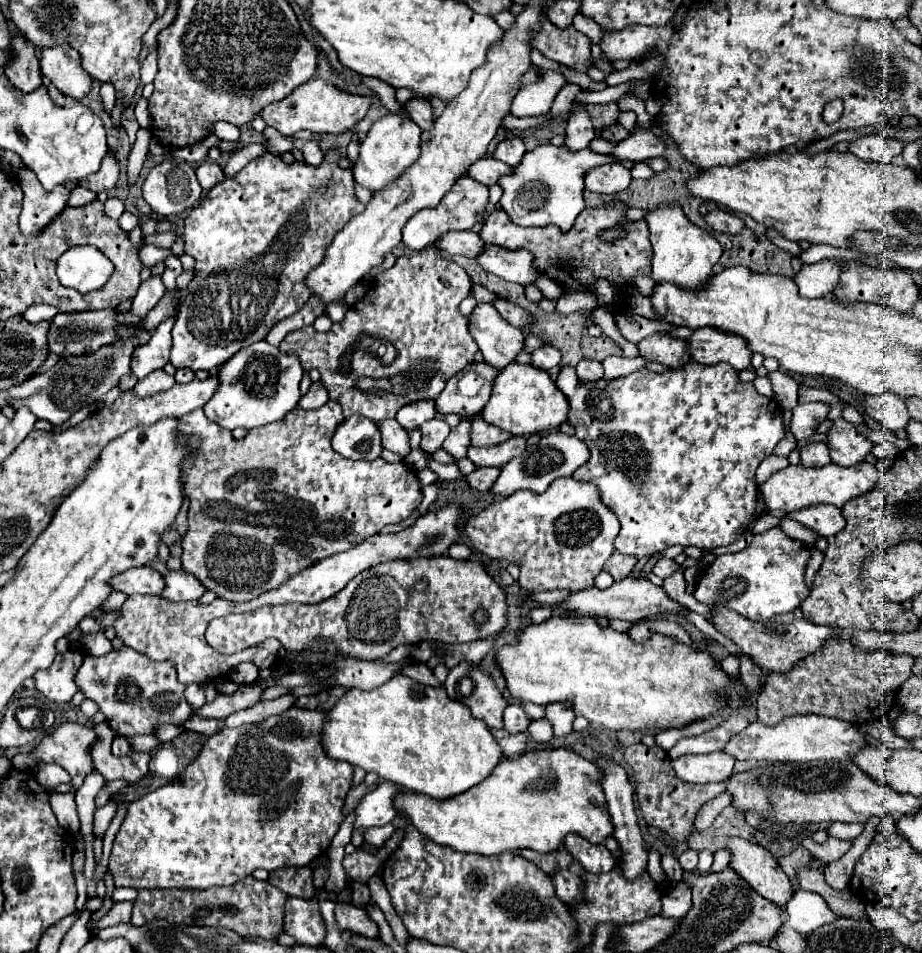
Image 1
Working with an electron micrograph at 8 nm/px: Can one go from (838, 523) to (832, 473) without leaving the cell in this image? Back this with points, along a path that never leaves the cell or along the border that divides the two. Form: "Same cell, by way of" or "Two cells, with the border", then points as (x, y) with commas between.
Two cells, with the border (787, 513), (799, 511), (800, 509), (811, 507), (812, 505), (820, 503), (830, 504), (841, 509)

